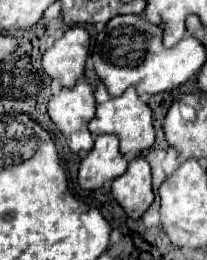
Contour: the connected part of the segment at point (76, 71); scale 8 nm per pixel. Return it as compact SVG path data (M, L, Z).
M69 27L51 49L43 53L43 71L63 87L71 87L85 71L89 55L89 33L83 27Z

